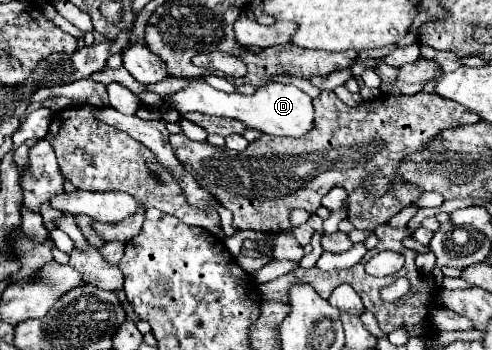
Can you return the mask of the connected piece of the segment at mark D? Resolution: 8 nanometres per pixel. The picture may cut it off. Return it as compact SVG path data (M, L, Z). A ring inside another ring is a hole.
M188 79L186 87L174 93L172 107L180 113L198 111L214 117L228 117L242 121L250 129L258 129L268 135L288 135L288 137L302 137L312 129L314 123L314 107L312 99L294 85L282 83L266 83L256 89L254 95L240 95L240 93L222 93L212 89L208 83L198 79Z

